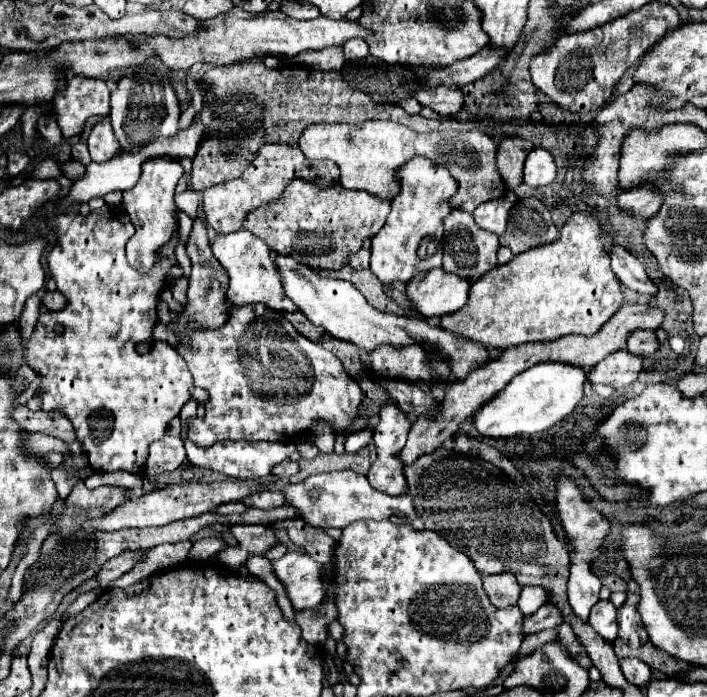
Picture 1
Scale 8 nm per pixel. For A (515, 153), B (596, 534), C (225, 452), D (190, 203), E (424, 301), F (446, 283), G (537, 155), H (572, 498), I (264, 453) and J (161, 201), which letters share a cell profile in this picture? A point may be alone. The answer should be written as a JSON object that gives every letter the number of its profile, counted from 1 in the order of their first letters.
{"A":1,"B":2,"C":3,"D":4,"E":5,"F":5,"G":6,"H":2,"I":3,"J":7}

